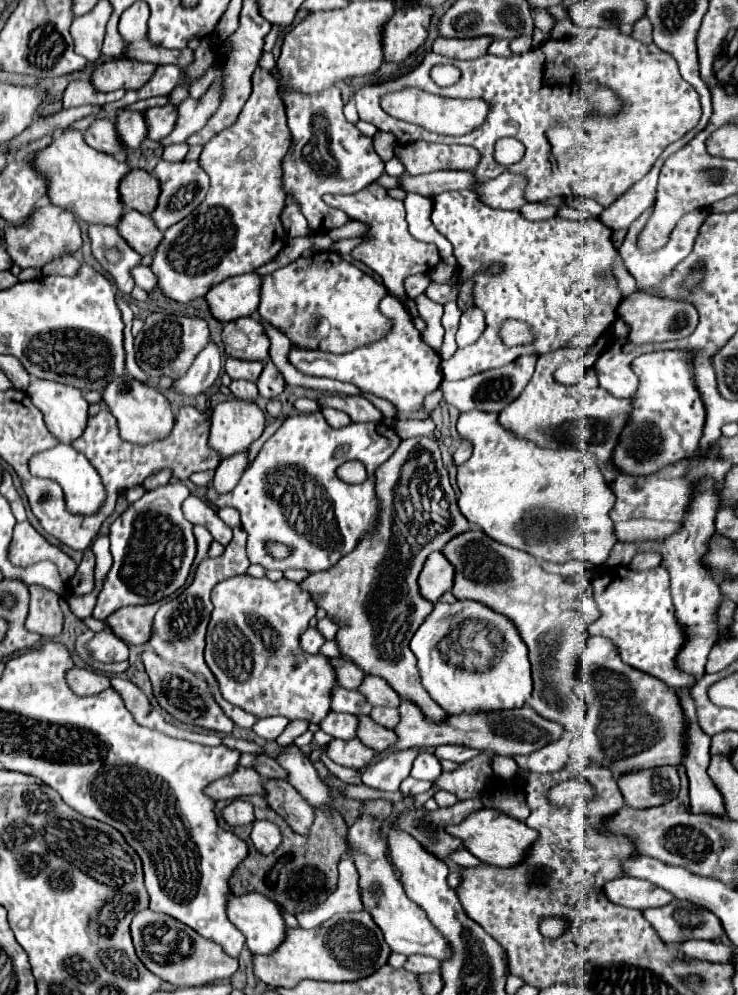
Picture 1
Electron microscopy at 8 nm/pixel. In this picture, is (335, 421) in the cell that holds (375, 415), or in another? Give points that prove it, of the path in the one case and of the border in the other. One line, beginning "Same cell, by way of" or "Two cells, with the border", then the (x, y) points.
Two cells, with the border (322, 407), (332, 407), (344, 411), (346, 412), (346, 414), (349, 414), (351, 416), (352, 422)

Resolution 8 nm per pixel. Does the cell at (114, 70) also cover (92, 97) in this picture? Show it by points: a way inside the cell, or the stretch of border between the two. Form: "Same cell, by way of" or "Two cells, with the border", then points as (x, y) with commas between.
Two cells, with the border (89, 81), (92, 83), (92, 86), (96, 90), (100, 90), (100, 92), (113, 92), (114, 90), (119, 89), (124, 89), (126, 91)

